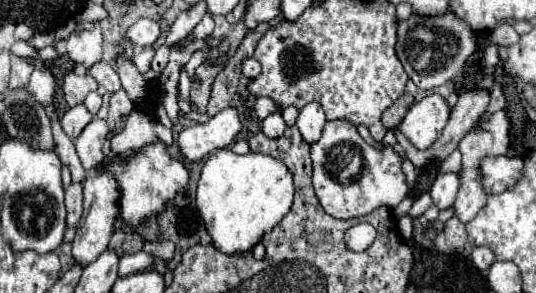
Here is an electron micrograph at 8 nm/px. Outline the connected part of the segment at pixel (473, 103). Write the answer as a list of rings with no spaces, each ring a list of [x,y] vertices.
[[[488,45],[486,49],[484,49],[484,69],[488,69],[488,73],[484,73],[484,81],[480,81],[480,89],[476,89],[476,93],[462,93],[460,97],[458,97],[458,103],[456,103],[456,107],[452,109],[452,113],[450,113],[450,121],[448,121],[448,125],[446,125],[446,129],[444,129],[444,133],[442,133],[442,137],[438,139],[438,143],[434,143],[432,147],[428,147],[428,149],[424,149],[424,151],[420,151],[420,149],[416,149],[410,141],[408,141],[408,137],[404,137],[402,135],[402,131],[396,127],[394,129],[394,135],[396,135],[396,139],[398,139],[398,143],[402,145],[402,149],[404,149],[404,153],[406,153],[406,157],[414,163],[414,167],[416,169],[420,169],[420,167],[424,167],[424,165],[428,165],[430,161],[434,161],[434,159],[444,159],[446,155],[450,155],[454,149],[456,149],[456,145],[458,145],[458,141],[474,127],[474,123],[480,119],[480,115],[486,111],[486,107],[488,107],[488,101],[490,101],[490,87],[492,87],[492,83],[494,83],[494,69],[500,65],[500,53],[498,53],[498,45]]]

